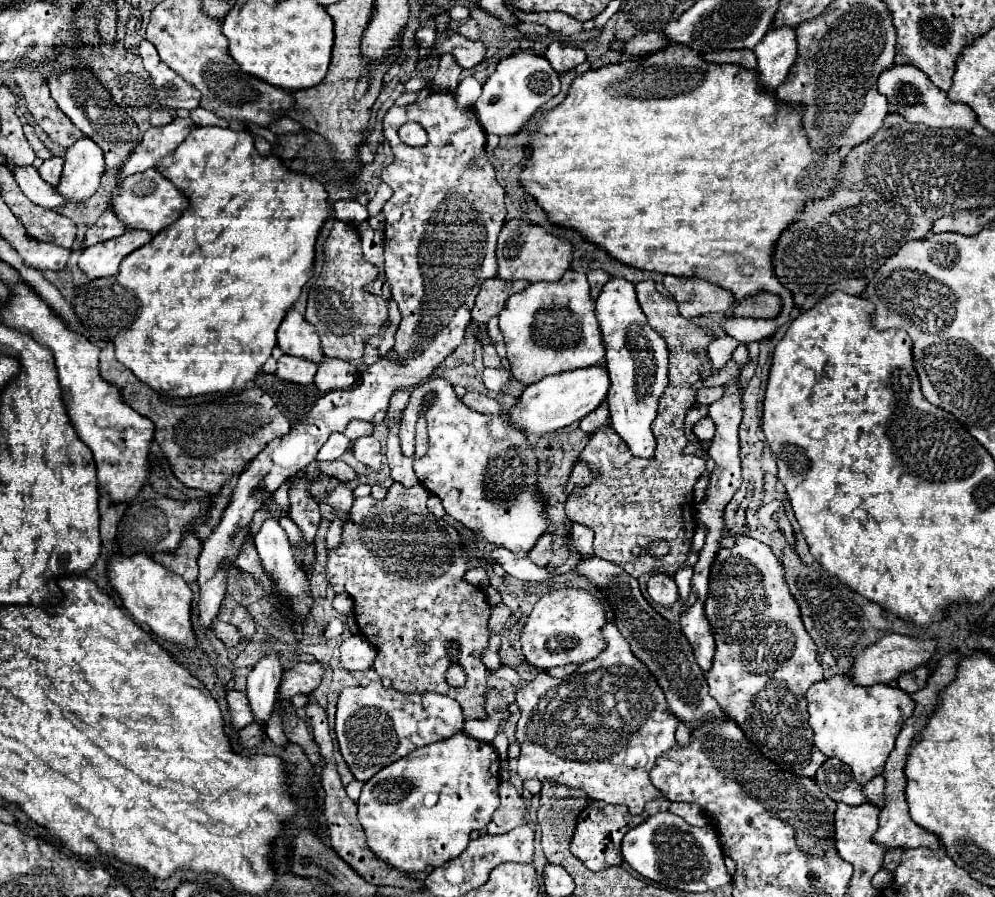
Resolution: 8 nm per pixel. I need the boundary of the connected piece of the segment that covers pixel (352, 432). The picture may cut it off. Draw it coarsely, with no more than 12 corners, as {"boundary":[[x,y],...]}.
{"boundary":[[350,421],[346,433],[350,439],[370,435],[370,423]]}

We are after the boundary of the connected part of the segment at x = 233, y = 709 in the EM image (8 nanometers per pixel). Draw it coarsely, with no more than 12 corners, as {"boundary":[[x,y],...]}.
{"boundary":[[228,691],[232,729],[252,723],[248,699],[240,691]]}

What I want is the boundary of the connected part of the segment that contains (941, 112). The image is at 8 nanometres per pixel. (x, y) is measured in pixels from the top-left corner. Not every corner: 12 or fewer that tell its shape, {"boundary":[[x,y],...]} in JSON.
{"boundary":[[912,65],[878,77],[890,111],[970,131],[976,115]]}

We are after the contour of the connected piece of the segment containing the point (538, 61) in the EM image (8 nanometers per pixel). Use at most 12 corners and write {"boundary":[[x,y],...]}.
{"boundary":[[534,53],[502,59],[476,101],[490,135],[514,135],[560,93]]}

